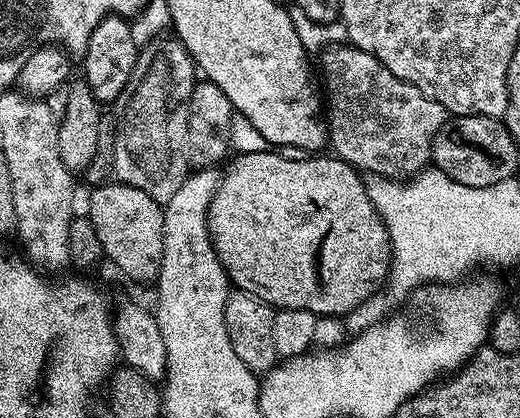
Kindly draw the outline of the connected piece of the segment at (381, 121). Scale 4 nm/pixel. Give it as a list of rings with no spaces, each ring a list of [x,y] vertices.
[[[337,45],[319,52],[322,75],[322,95],[326,100],[328,142],[331,150],[350,166],[363,169],[376,177],[411,177],[425,170],[432,150],[432,137],[448,122],[449,112],[438,101],[428,99],[414,85],[394,77],[382,61],[351,45]]]

